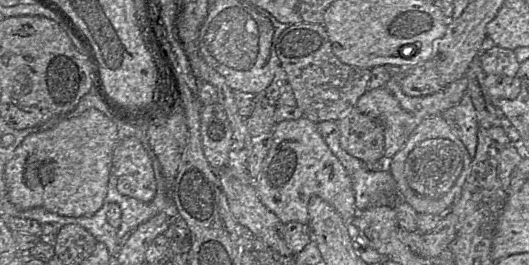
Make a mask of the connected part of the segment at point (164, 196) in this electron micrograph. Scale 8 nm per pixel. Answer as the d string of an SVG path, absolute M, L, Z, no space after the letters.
M154 154L153 168L157 178L157 191L154 199L150 202L142 202L135 198L125 196L118 191L116 185L113 185L111 203L119 205L122 212L121 224L117 229L118 242L126 233L129 233L130 236L140 224L158 214L170 202L168 182L166 187L166 181L163 180L159 163Z

